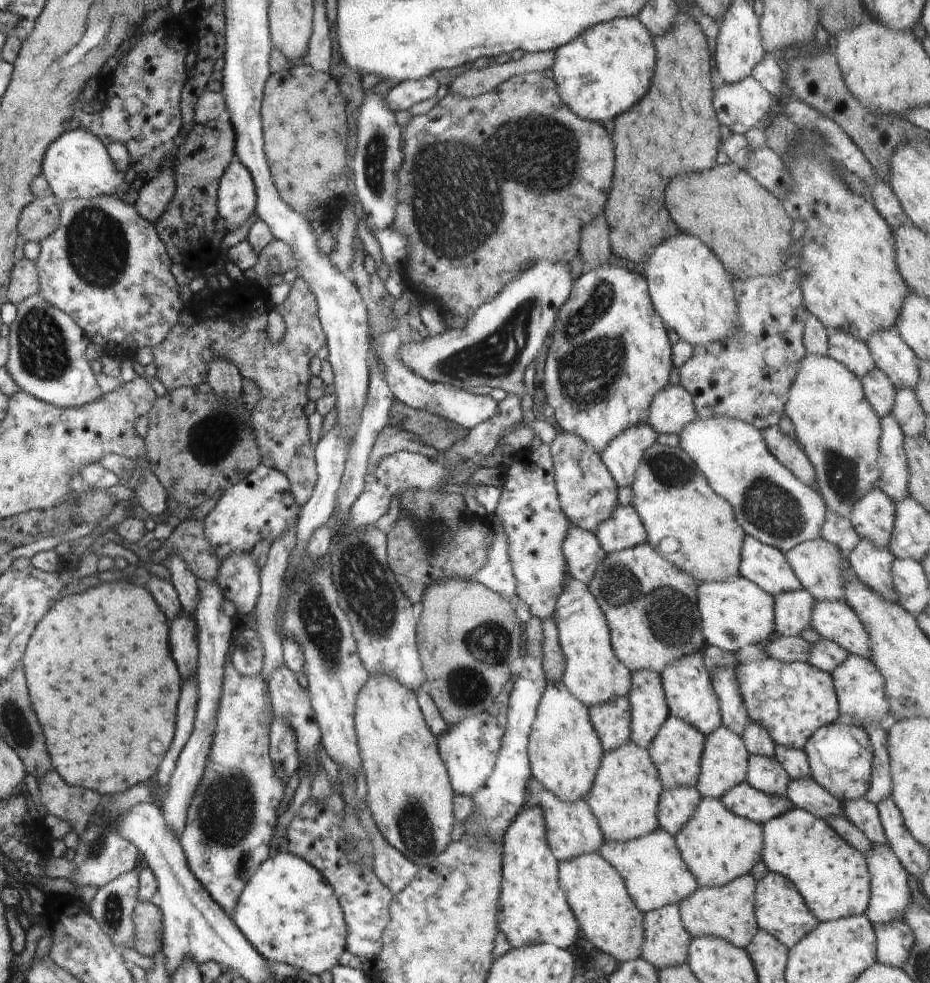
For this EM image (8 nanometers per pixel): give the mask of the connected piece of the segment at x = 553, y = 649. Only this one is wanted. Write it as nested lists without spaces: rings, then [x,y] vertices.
[[[553,618],[542,620],[543,632],[543,669],[546,680],[554,682],[554,680],[562,680],[564,676],[564,668],[566,668],[566,660],[560,648],[558,640],[558,629]]]

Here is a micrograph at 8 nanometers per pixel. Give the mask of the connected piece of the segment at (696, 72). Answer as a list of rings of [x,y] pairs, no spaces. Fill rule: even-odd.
[[[681,4],[680,14],[674,26],[664,36],[652,36],[656,50],[656,68],[652,76],[652,84],[648,94],[628,112],[616,116],[614,132],[611,139],[615,146],[615,166],[611,190],[608,194],[602,214],[610,228],[610,248],[617,258],[626,259],[643,265],[657,244],[672,238],[678,228],[672,228],[672,220],[664,208],[664,188],[670,178],[692,172],[692,170],[708,170],[716,164],[716,154],[720,146],[720,124],[714,112],[714,88],[710,82],[710,51],[706,37],[696,19],[686,12],[686,5]],[[652,116],[660,116],[662,122],[652,122]]]

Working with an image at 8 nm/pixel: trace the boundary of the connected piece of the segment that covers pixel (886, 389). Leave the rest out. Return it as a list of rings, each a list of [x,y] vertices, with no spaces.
[[[878,367],[870,370],[862,380],[859,380],[866,400],[878,415],[888,416],[894,408],[895,386],[892,381]]]

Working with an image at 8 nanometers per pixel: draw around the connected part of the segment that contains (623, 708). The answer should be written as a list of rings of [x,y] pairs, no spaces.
[[[620,696],[600,706],[592,706],[589,708],[589,715],[604,754],[614,752],[631,740],[631,712],[627,696]]]

